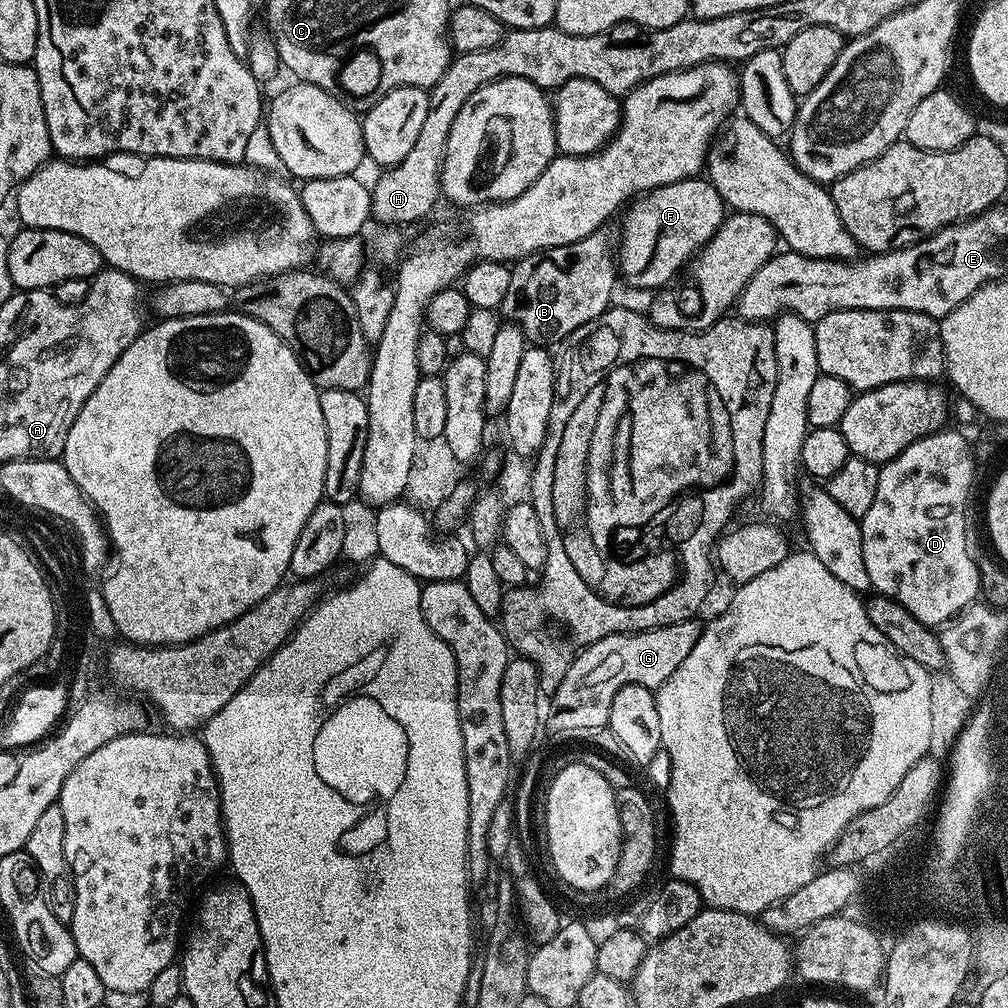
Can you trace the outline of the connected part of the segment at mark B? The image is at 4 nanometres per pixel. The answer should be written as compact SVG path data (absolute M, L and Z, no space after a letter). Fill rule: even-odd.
M603 231L590 234L573 244L566 246L554 246L539 252L531 252L526 257L515 261L510 278L510 290L506 294L502 305L502 313L508 320L513 320L525 341L532 346L552 346L555 340L567 341L573 332L580 329L583 324L589 324L592 320L607 311L612 300L612 286L618 281L617 271L606 248Z

